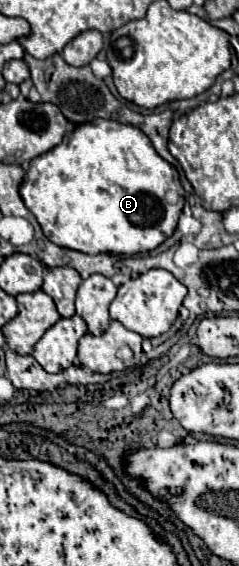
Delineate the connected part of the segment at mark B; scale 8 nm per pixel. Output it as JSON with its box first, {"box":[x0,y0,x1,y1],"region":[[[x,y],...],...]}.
{"box":[20,119,184,255],"region":[[[98,119],[96,125],[76,125],[72,133],[64,135],[58,147],[30,161],[30,169],[20,185],[22,201],[42,225],[44,235],[60,247],[82,251],[88,255],[134,255],[152,251],[162,245],[176,231],[178,217],[184,207],[182,197],[178,199],[178,203],[170,205],[166,201],[168,191],[178,191],[180,195],[184,193],[178,171],[168,161],[164,161],[154,151],[154,147],[150,147],[150,139],[146,139],[146,135],[138,131],[138,127],[106,119]]]}

